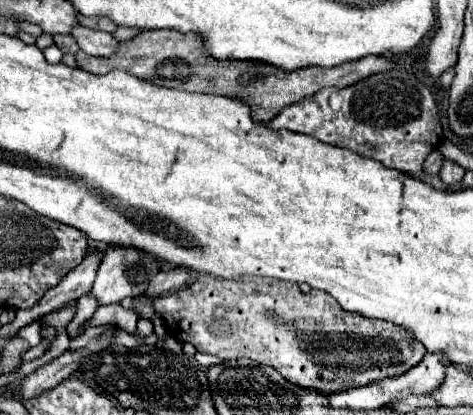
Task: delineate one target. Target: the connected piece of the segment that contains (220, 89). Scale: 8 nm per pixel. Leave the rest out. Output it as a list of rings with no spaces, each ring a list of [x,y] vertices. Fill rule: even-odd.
[[[143,30],[133,40],[123,42],[121,52],[117,52],[117,56],[93,58],[79,50],[75,58],[77,58],[77,66],[91,74],[107,74],[109,70],[121,68],[141,80],[149,80],[159,86],[189,90],[189,92],[219,94],[219,96],[243,100],[245,104],[251,106],[253,120],[265,124],[271,122],[285,106],[295,104],[307,96],[313,96],[325,86],[345,88],[357,84],[359,80],[371,74],[379,74],[395,68],[395,62],[387,60],[385,56],[365,56],[361,60],[345,62],[333,68],[307,66],[295,72],[285,72],[281,68],[275,68],[273,64],[257,62],[257,60],[213,60],[211,56],[207,56],[205,42],[199,34],[195,32],[181,34],[177,30]]]

